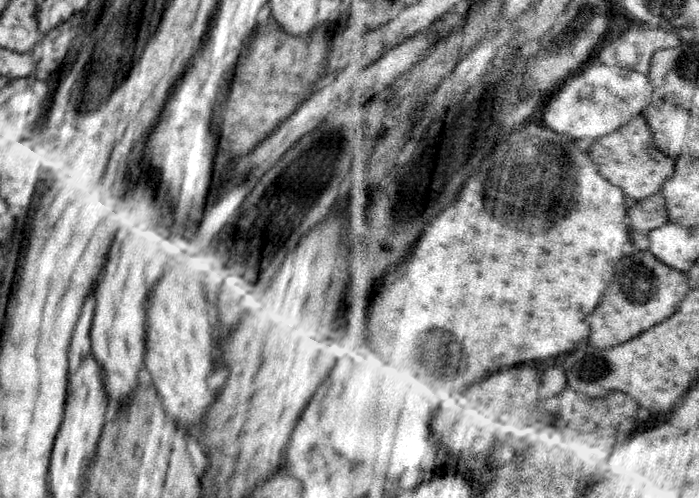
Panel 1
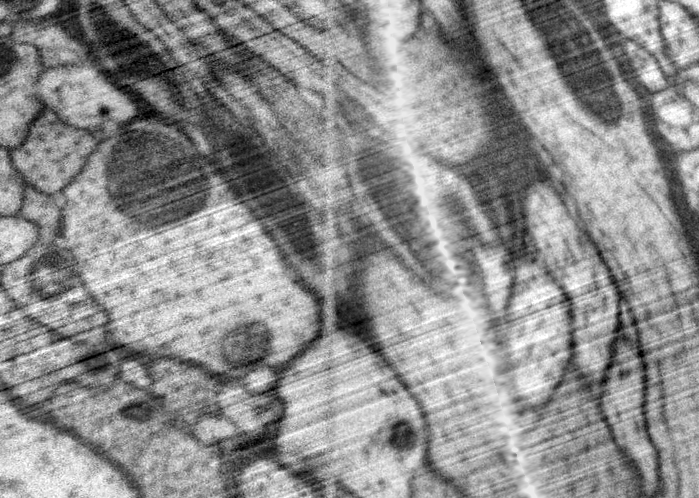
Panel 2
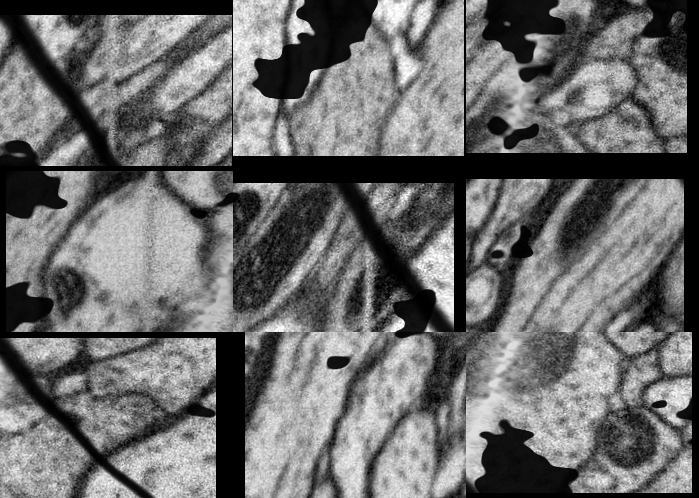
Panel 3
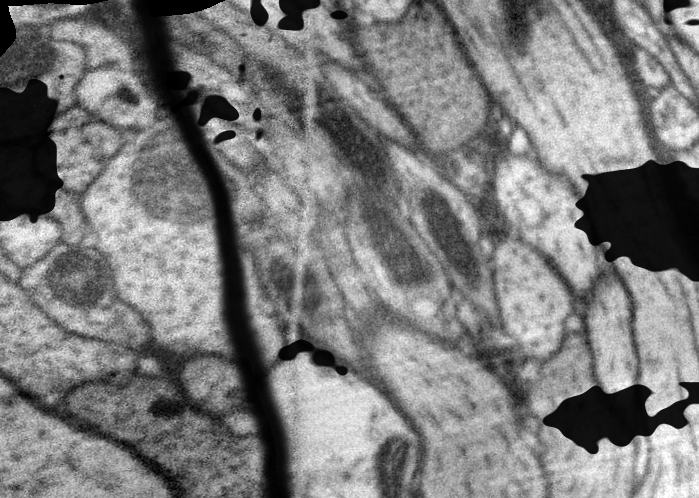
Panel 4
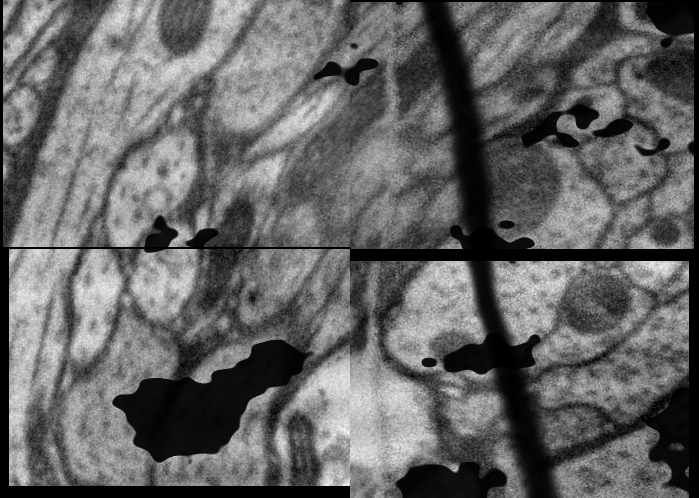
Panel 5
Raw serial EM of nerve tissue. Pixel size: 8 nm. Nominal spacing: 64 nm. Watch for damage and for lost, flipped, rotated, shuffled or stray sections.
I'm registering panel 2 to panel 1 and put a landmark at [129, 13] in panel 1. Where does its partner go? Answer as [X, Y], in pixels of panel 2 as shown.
[562, 27]

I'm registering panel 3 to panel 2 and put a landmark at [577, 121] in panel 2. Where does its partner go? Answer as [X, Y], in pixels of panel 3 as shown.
[584, 291]

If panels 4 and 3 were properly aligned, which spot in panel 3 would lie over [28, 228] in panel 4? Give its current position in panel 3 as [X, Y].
[675, 388]

